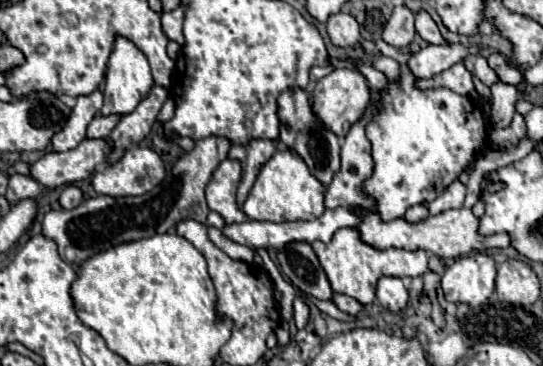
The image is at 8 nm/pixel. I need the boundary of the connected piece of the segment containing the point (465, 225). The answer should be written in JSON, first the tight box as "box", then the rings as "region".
{"box":[358,207,510,259],"region":[[[460,207],[460,209],[450,209],[450,211],[444,211],[436,217],[428,217],[426,221],[420,221],[420,223],[406,223],[404,219],[394,219],[390,223],[384,223],[380,221],[380,217],[376,213],[364,213],[364,221],[358,225],[358,231],[360,231],[360,237],[362,241],[370,243],[372,247],[376,249],[388,249],[388,247],[404,247],[404,249],[424,249],[424,251],[432,251],[436,253],[438,257],[442,259],[458,259],[458,257],[464,257],[472,251],[484,251],[484,249],[490,249],[490,247],[510,247],[510,235],[508,233],[496,233],[496,235],[490,235],[490,237],[484,237],[478,233],[478,225],[480,225],[480,219],[472,213],[472,209],[466,209],[466,207]]]}

